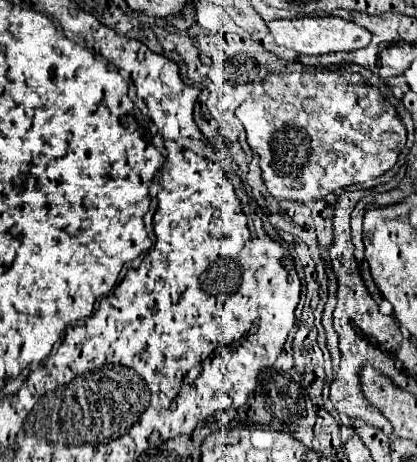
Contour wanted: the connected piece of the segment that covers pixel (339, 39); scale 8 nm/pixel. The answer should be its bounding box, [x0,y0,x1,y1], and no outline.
[268,17,370,55]

